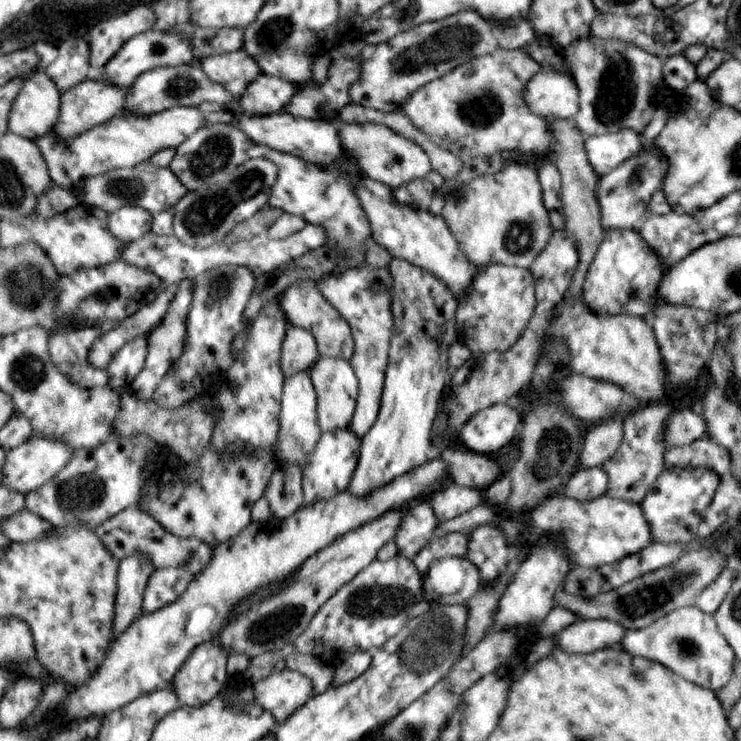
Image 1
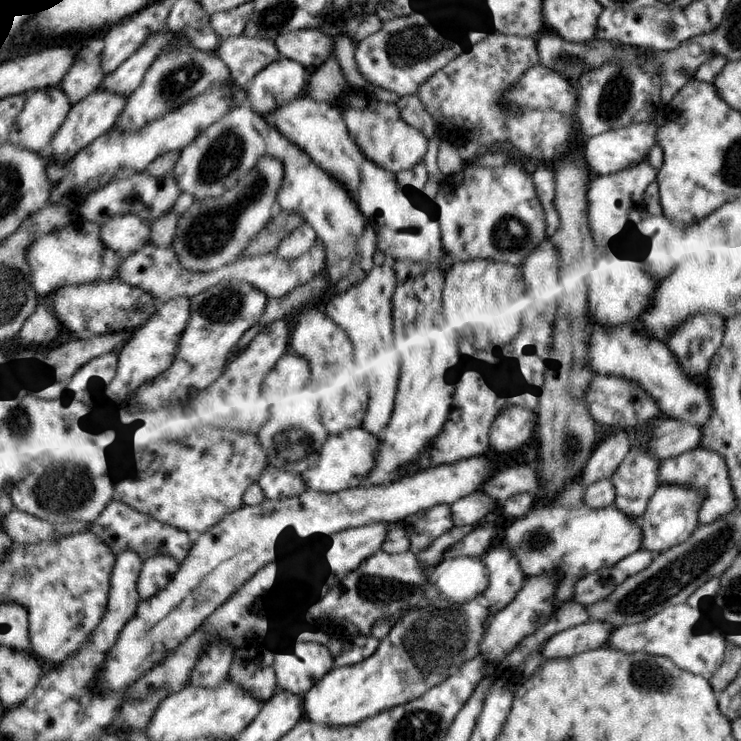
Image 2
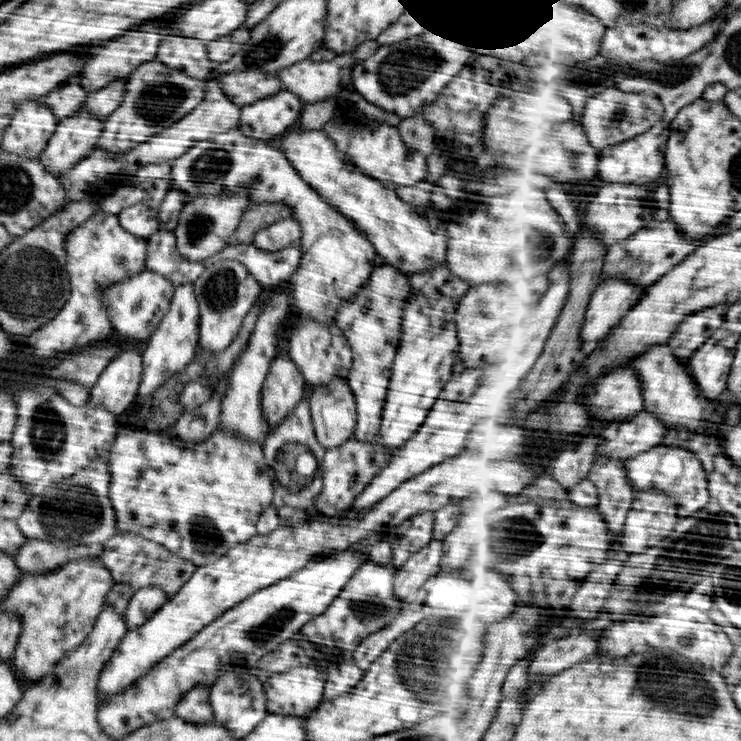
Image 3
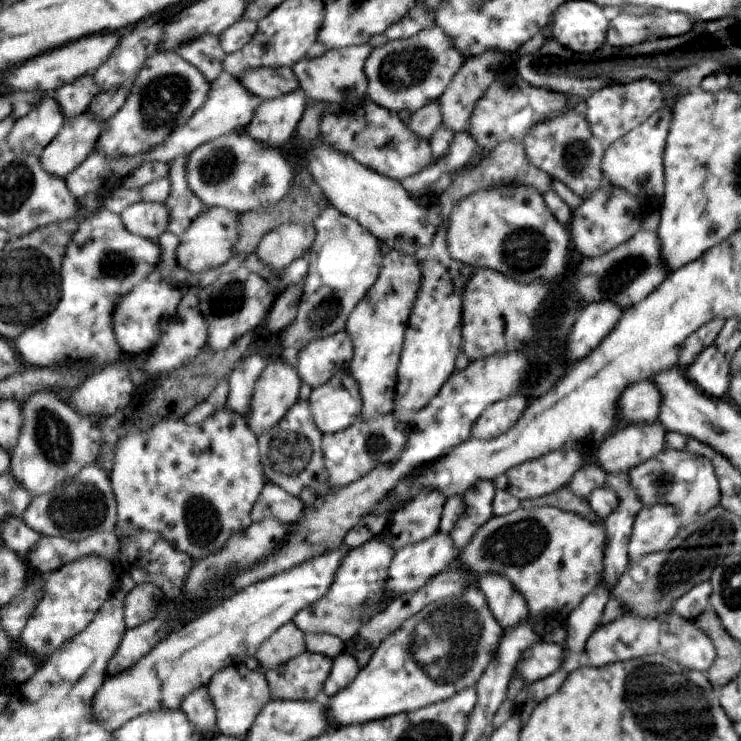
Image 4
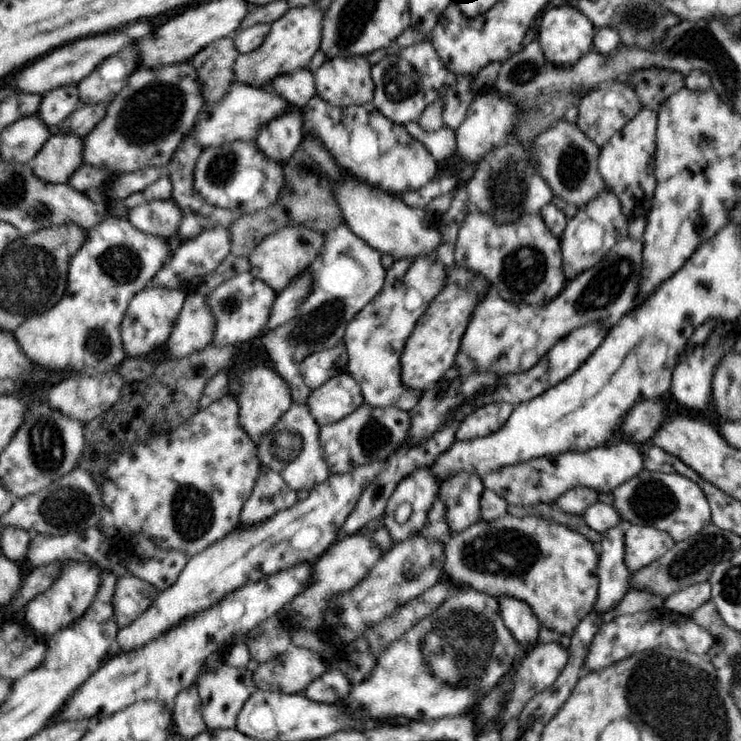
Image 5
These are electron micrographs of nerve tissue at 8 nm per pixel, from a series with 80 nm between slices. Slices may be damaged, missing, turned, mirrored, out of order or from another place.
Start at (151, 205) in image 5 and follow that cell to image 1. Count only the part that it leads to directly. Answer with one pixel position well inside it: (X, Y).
(129, 224)

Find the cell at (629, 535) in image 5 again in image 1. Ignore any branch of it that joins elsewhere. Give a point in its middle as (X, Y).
(677, 503)

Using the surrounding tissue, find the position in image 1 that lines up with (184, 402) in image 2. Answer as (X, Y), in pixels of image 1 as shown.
(210, 389)

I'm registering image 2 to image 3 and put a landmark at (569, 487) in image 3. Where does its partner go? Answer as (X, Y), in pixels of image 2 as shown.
(594, 495)

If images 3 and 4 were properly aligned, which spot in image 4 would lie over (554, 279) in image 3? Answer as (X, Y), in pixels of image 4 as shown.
(548, 280)

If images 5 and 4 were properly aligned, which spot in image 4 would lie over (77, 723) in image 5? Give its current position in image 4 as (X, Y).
(81, 735)

